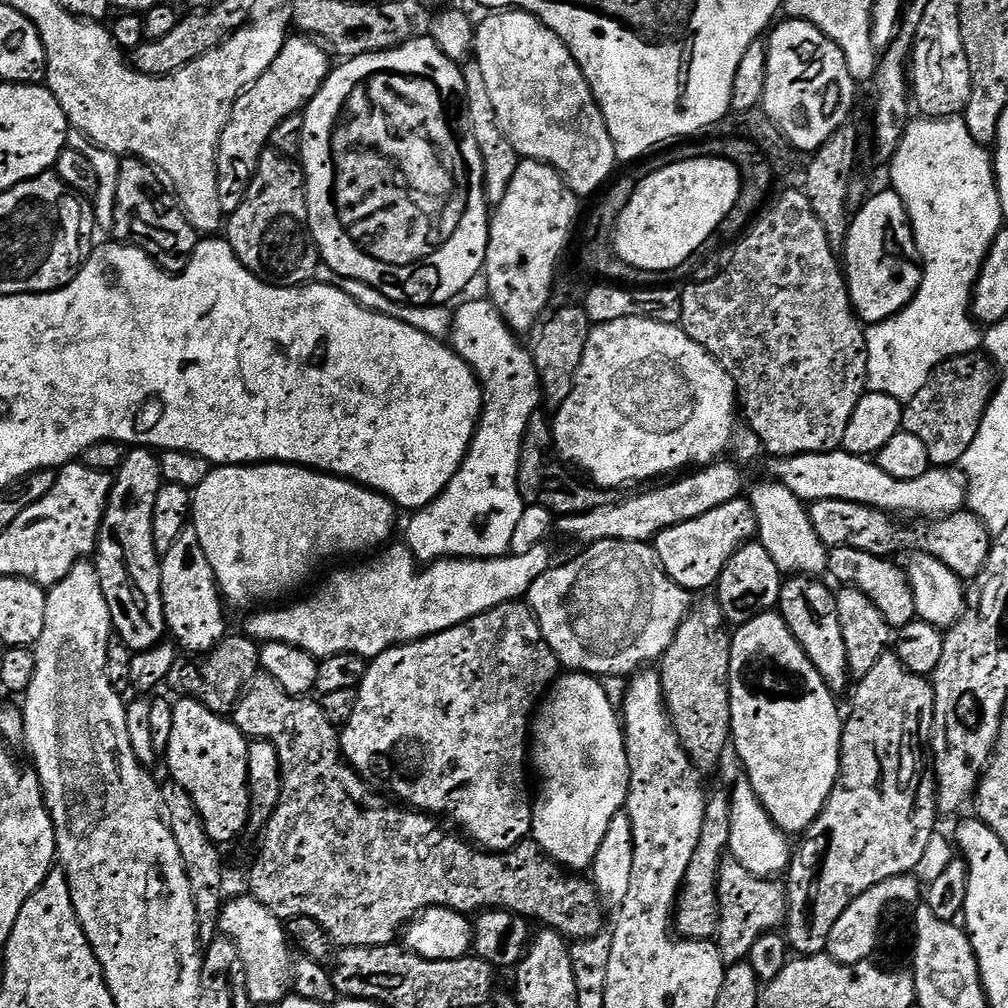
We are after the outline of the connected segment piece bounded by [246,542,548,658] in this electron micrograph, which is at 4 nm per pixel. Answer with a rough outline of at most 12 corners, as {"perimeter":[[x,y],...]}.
{"perimeter":[[407,543],[248,620],[257,642],[375,658],[519,601],[548,556]]}

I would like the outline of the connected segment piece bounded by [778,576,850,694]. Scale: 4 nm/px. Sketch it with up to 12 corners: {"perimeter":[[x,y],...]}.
{"perimeter":[[793,576],[780,617],[834,694],[850,673],[836,592]]}

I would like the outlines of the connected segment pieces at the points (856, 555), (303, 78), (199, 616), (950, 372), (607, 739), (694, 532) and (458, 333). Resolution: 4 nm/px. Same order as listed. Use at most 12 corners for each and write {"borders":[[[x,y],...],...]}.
{"borders":[[[831,549],[827,575],[857,588],[893,630],[917,619],[895,559]],[[304,34],[232,107],[216,152],[225,217],[242,206],[268,139],[330,71]],[[190,526],[161,559],[167,635],[184,654],[224,641],[226,604]],[[950,358],[907,401],[903,431],[937,469],[959,465],[998,373]],[[565,671],[530,725],[531,839],[583,873],[628,802],[622,720]],[[737,498],[662,530],[654,547],[670,579],[699,594],[756,535]],[[497,307],[453,313],[450,344],[481,382],[484,426],[542,405],[535,355]]]}

